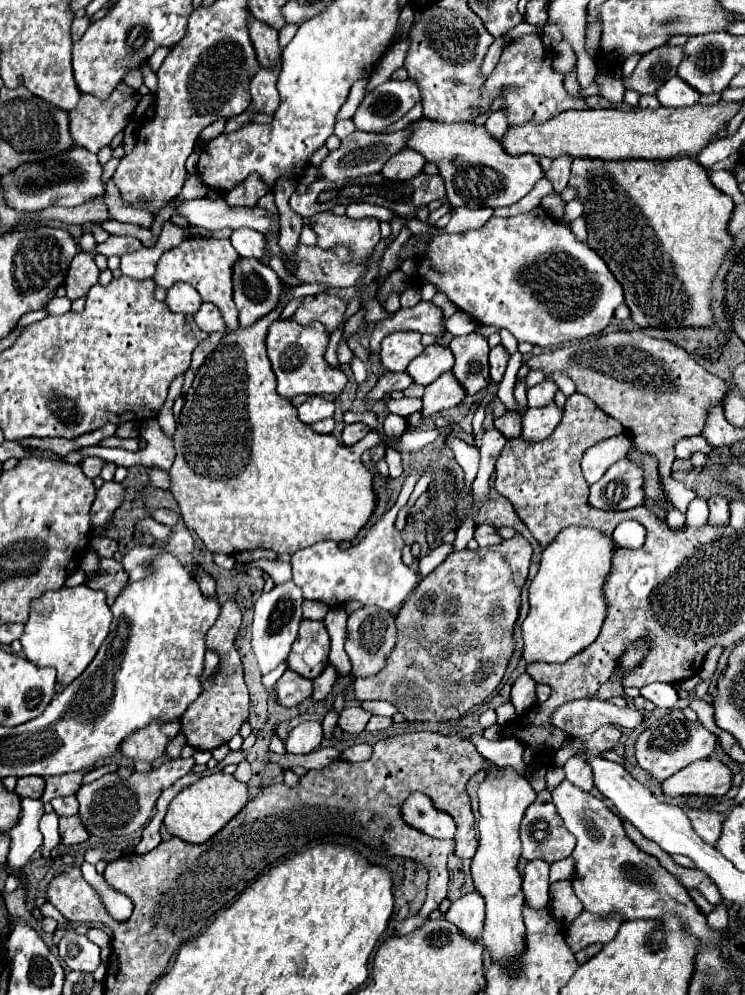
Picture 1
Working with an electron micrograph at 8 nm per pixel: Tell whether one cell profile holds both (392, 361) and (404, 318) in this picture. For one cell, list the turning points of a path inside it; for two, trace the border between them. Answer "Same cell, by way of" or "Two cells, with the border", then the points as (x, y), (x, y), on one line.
Two cells, with the border (378, 354), (381, 350), (381, 343), (391, 333), (401, 331), (414, 331), (422, 334)

